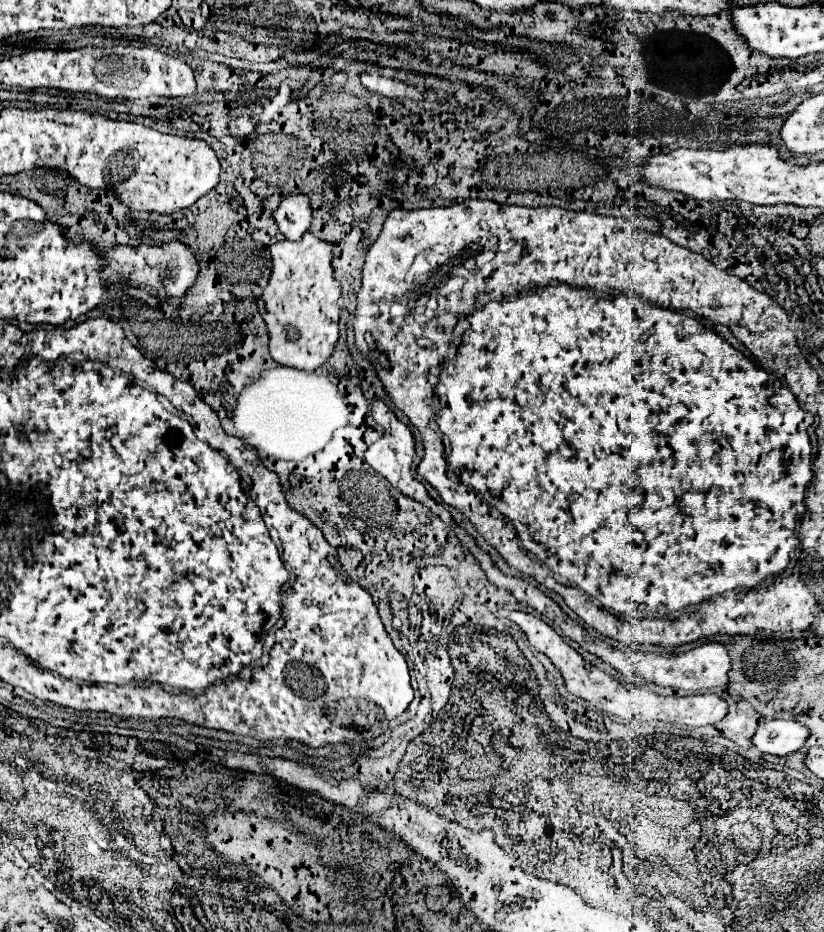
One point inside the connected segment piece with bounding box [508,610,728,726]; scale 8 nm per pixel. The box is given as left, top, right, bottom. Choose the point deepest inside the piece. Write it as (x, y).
(583, 680)

